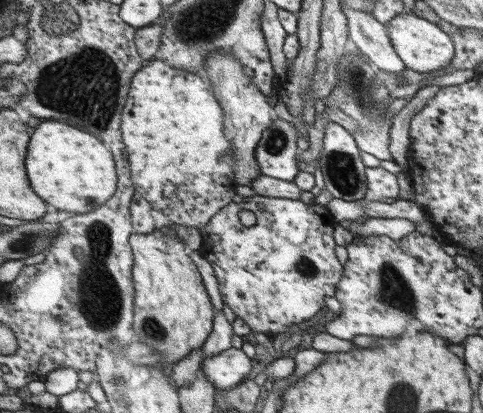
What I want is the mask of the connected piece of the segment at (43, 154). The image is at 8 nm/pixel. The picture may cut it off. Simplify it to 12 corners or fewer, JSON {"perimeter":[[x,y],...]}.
{"perimeter":[[44,121],[30,145],[34,189],[82,214],[118,191],[96,135]]}

